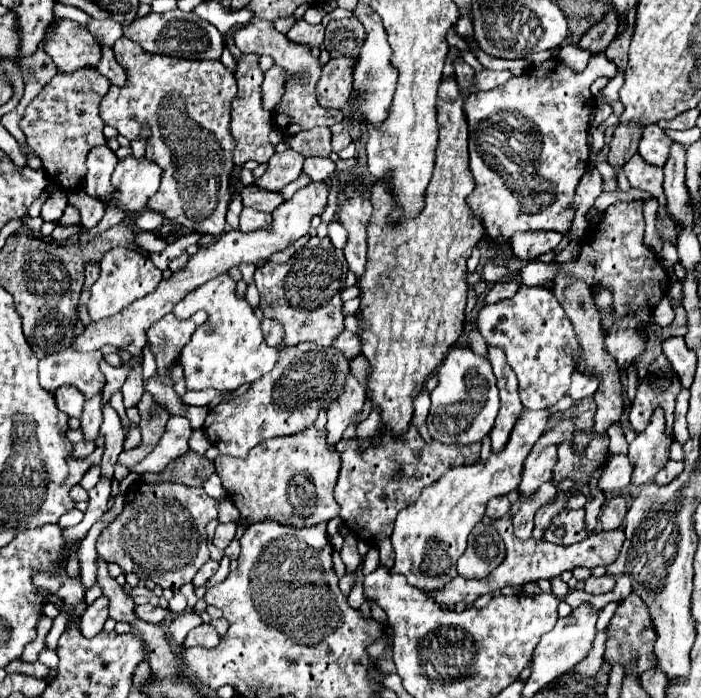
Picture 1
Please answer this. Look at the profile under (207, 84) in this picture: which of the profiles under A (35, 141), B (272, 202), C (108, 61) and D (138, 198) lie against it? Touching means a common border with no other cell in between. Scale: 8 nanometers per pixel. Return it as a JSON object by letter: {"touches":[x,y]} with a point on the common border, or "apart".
{"A":{"touches":[99,105]},"B":{"touches":[231,179]},"C":{"touches":[121,68]},"D":{"touches":[160,178]}}

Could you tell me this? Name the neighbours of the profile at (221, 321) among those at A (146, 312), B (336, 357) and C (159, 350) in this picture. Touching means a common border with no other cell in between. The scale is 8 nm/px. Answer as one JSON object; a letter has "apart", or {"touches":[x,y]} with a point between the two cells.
{"A":{"touches":[197,287]},"B":{"touches":[271,369]},"C":{"touches":[194,330]}}

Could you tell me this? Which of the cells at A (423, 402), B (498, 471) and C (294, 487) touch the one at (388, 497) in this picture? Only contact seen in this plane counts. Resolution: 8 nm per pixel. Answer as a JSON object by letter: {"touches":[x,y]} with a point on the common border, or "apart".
{"A":{"touches":[420,434]},"B":{"touches":[392,532]},"C":{"touches":[336,481]}}

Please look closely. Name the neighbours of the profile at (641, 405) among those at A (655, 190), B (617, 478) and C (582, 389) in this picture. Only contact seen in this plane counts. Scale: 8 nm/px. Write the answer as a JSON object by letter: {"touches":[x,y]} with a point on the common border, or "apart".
{"A":"apart","B":"apart","C":"apart"}

